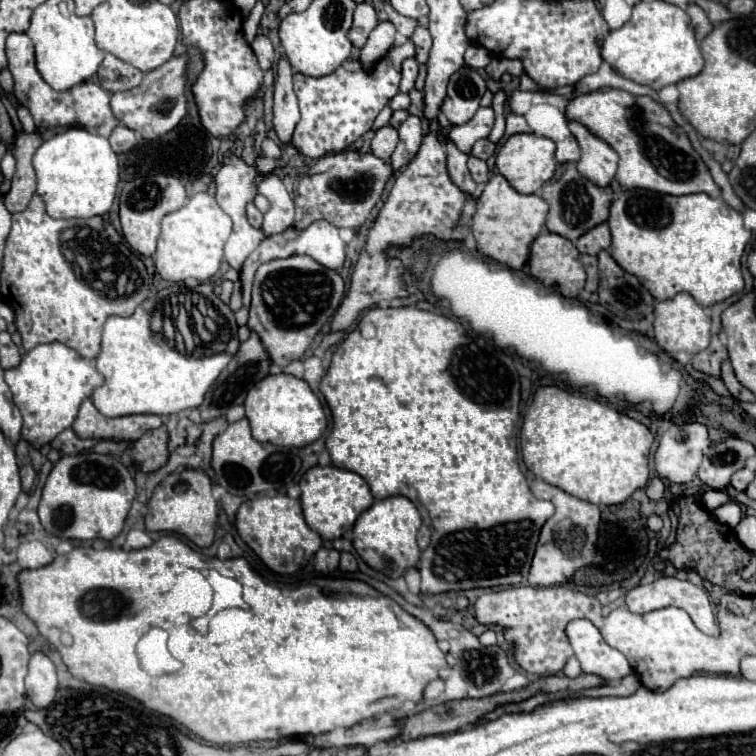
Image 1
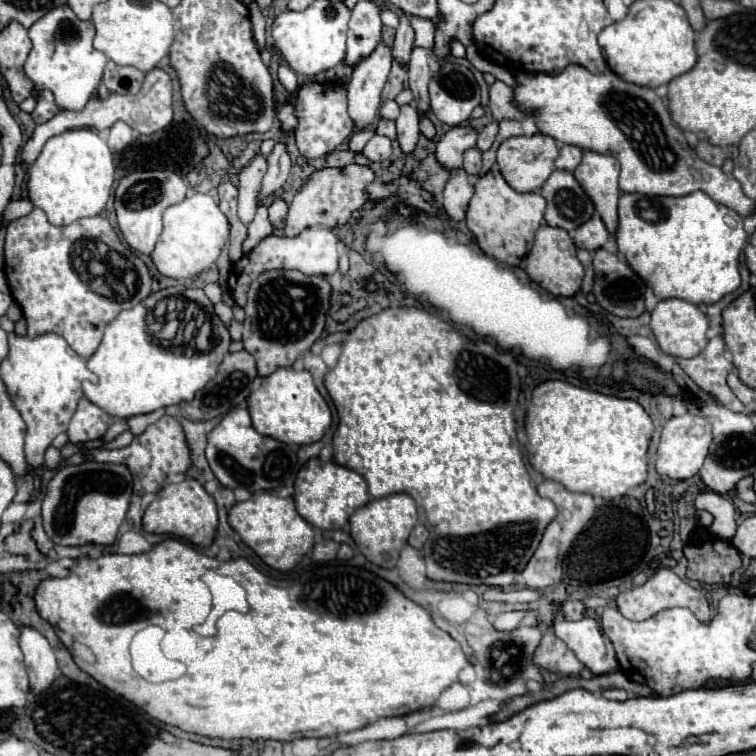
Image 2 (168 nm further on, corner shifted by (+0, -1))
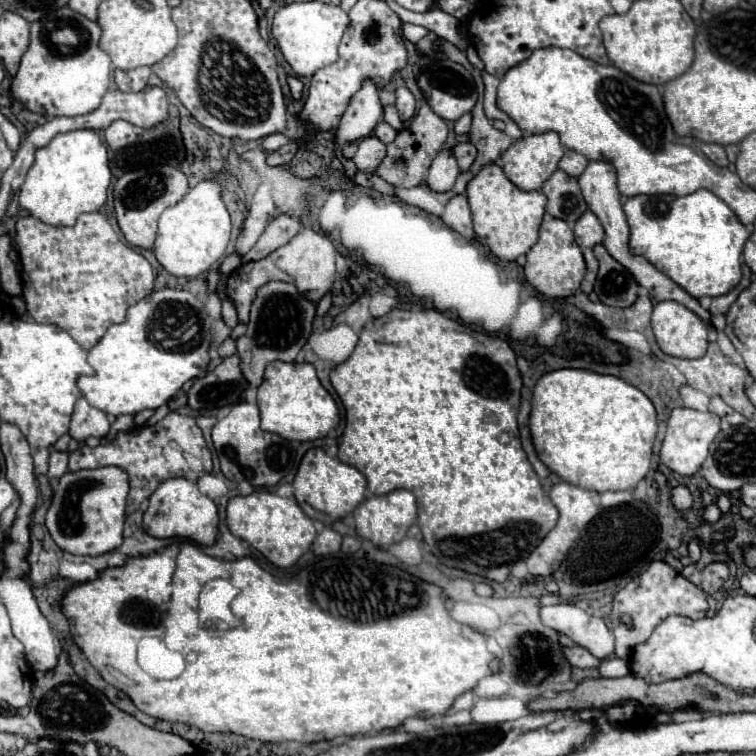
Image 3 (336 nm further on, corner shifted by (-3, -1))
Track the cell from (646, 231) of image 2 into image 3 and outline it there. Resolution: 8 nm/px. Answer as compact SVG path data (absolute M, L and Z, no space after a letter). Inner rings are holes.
M697 189L695 193L689 193L685 197L637 195L625 201L623 211L631 227L631 241L629 241L631 253L643 255L645 259L649 259L659 271L667 273L677 285L681 285L693 297L699 299L703 295L709 295L709 297L725 295L741 281L741 251L745 241L749 239L749 231L735 217L735 213L711 191Z

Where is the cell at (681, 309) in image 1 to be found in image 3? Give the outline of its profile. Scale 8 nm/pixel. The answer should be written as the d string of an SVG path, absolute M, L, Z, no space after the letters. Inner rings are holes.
M661 301L651 315L653 335L663 353L685 359L699 359L707 351L705 323L677 301Z

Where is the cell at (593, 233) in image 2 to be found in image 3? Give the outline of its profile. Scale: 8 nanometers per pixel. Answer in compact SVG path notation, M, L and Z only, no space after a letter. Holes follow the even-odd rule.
M587 211L585 215L577 219L573 231L575 231L575 241L579 243L579 247L595 247L605 237L603 225L591 211Z

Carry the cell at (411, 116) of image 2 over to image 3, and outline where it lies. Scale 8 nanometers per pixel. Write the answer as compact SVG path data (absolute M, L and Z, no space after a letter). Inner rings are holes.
M403 85L403 87L395 89L395 97L397 97L395 107L399 111L399 117L403 121L409 119L409 117L413 117L415 115L415 97L413 97L413 93Z

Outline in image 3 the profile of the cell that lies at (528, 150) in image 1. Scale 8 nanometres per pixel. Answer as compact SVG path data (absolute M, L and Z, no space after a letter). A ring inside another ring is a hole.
M555 131L539 133L539 135L527 135L517 139L503 155L503 171L509 177L511 183L515 183L523 191L535 191L541 189L541 185L551 177L551 173L557 169L559 159L563 157L565 147L559 143L559 135Z

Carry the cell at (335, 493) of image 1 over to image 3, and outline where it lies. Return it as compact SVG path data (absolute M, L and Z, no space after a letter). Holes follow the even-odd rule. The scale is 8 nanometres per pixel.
M313 447L303 455L299 463L297 475L293 479L293 489L295 489L295 499L299 507L303 507L305 515L329 523L349 515L365 499L367 479L353 465L341 463L339 459L329 457L323 449Z

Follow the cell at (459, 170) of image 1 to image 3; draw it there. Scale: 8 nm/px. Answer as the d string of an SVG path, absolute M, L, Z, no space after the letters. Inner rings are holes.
M455 195L447 207L445 213L441 217L445 221L447 227L451 227L453 231L457 231L459 235L463 235L465 239L473 239L473 221L471 221L471 211L469 211L469 203L465 195Z

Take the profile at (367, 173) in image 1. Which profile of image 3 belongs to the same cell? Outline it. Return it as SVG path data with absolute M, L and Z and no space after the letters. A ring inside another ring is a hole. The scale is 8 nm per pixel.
M279 215L275 217L267 229L263 231L263 235L259 237L259 241L255 243L255 247L241 257L241 263L249 263L249 261L259 261L263 257L267 257L269 253L273 253L275 249L279 249L283 243L289 243L297 231L301 229L299 219L289 217L289 215Z

